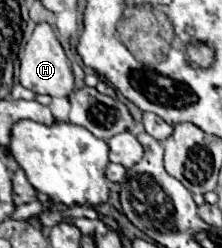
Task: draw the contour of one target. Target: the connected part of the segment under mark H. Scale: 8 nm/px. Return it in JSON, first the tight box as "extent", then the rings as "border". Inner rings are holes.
{"extent":[18,22,74,98],"border":[[[42,22],[34,28],[32,38],[28,40],[24,54],[20,58],[20,76],[18,76],[20,84],[28,90],[32,90],[34,94],[48,94],[54,98],[62,98],[68,96],[74,88],[74,76],[72,76],[72,68],[70,68],[70,60],[64,54],[62,44],[58,42],[54,30],[50,28],[50,24]]]}

